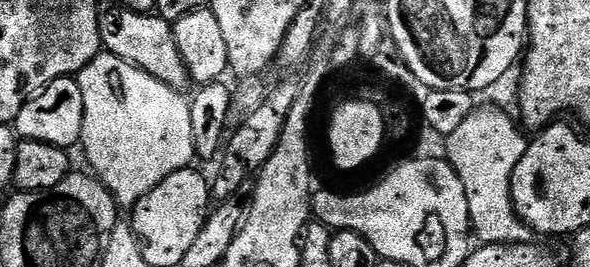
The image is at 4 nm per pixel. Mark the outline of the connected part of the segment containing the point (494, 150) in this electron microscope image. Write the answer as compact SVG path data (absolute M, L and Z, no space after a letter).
M486 106L483 110L482 107L475 108L468 120L464 120L464 124L460 124L460 128L456 128L456 132L445 139L445 157L460 176L460 184L464 184L464 192L468 196L473 237L487 246L505 242L530 242L532 238L530 227L514 211L510 195L512 172L525 156L528 145L527 135L515 119L514 122L504 111L494 106Z

